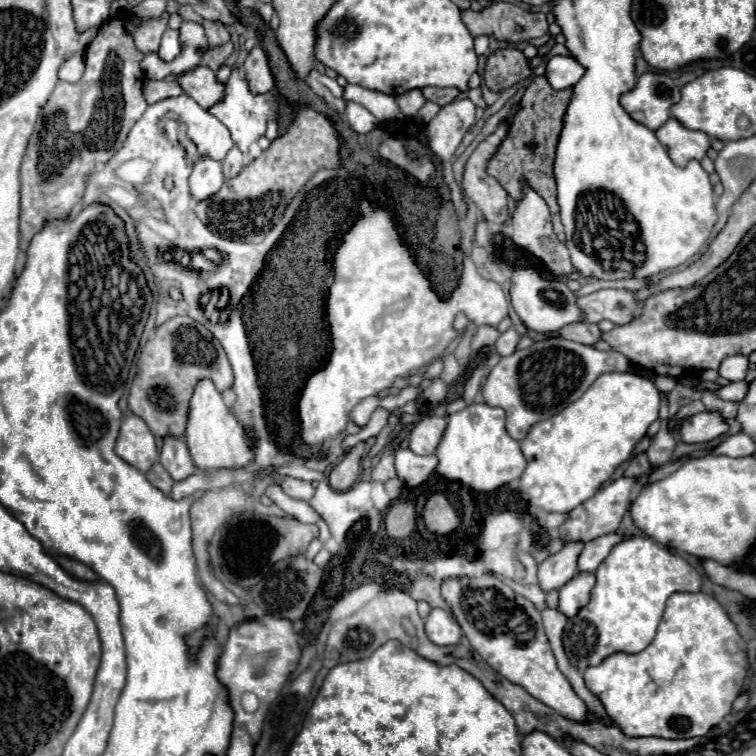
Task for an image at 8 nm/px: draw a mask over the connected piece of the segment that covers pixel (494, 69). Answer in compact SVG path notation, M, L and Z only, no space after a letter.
M498 49L486 57L484 83L490 91L502 91L514 83L530 77L530 67L522 51L518 49Z

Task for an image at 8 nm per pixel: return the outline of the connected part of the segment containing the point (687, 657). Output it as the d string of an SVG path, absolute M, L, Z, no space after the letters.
M674 593L660 621L654 641L640 653L616 653L596 667L584 671L586 687L604 703L610 719L628 737L664 737L686 739L702 737L716 727L730 711L734 699L740 695L748 673L746 643L736 631L726 611L712 595L706 593Z

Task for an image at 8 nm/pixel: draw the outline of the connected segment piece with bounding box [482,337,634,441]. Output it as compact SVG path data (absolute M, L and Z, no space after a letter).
M552 337L536 341L526 349L518 349L510 357L500 357L482 385L482 395L488 405L506 411L506 429L510 437L522 441L534 423L560 413L564 407L580 399L600 375L614 371L634 371L634 367L618 351L598 351L576 341Z

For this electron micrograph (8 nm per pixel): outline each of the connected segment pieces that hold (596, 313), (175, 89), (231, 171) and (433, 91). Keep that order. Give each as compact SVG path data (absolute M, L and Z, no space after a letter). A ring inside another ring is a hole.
M602 289L576 299L576 305L584 311L586 323L600 323L602 319L610 319L616 325L630 321L640 309L642 301L632 297L632 291L624 289Z
M168 77L168 79L162 79L162 81L146 79L146 81L144 81L144 87L142 87L146 103L152 105L152 103L158 103L158 101L168 99L168 97L178 97L178 95L182 93L182 89L180 89L180 85L174 85L174 83L170 83L170 81L176 81L176 79L174 79L174 77L172 77L172 79Z
M232 147L232 149L228 151L228 155L226 155L224 163L222 163L224 177L226 177L226 179L232 179L232 177L236 177L236 175L238 175L238 173L244 169L244 165L246 165L246 161L244 161L244 155L240 153L240 149L238 149L238 147Z
M426 87L426 89L422 89L422 93L428 101L432 101L440 107L452 103L460 95L460 91L456 91L456 87L444 87L444 89L442 87Z

